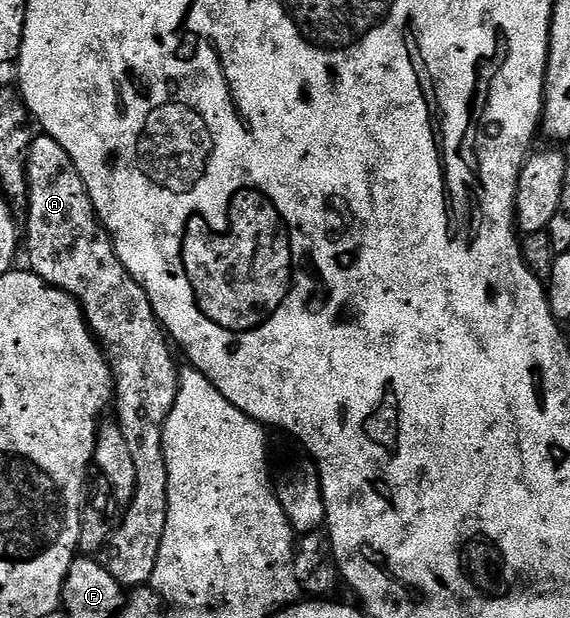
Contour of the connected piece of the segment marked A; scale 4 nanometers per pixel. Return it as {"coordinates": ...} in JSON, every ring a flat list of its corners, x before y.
{"coordinates":[[44,135,34,136,29,148,27,177,29,222,23,225,23,245,29,248,28,268,38,273,48,285,62,289,81,304,85,321,113,373,117,409,115,420,127,438,127,448,131,450,135,462,135,495,103,550,103,564,111,579,123,587,145,587,153,580,155,559,159,559,159,543,163,543,163,531,167,527,167,463,163,455,163,427,167,423,167,415,171,415,171,407,175,407,175,395,179,391,179,365,173,362,174,350,170,338,161,328,145,289,123,267,112,237,98,219,91,195,87,195,87,187,79,171,75,171,71,155,67,155,67,151,63,151,55,139]]}

